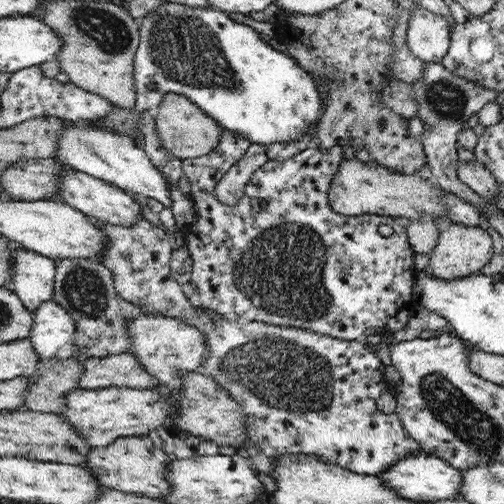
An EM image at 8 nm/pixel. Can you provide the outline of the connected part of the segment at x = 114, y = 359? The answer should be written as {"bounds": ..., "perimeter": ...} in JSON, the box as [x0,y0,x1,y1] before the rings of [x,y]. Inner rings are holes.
{"bounds":[78,352,160,389],"perimeter":[[[130,352],[88,357],[82,361],[84,371],[78,379],[78,389],[118,388],[156,388],[160,380],[150,376],[142,362]]]}

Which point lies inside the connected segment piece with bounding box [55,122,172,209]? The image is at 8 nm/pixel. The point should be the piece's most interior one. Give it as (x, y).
(110, 156)

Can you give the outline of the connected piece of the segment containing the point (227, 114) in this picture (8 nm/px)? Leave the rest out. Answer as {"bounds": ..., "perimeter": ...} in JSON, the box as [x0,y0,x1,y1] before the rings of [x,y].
{"bounds":[135,1,321,145],"perimeter":[[[166,1],[157,10],[138,20],[141,44],[135,58],[136,110],[154,111],[168,94],[180,94],[203,109],[218,124],[245,136],[251,144],[269,145],[302,139],[310,133],[318,136],[321,100],[311,74],[300,68],[290,54],[274,50],[254,28],[232,20],[215,8],[192,8]]]}

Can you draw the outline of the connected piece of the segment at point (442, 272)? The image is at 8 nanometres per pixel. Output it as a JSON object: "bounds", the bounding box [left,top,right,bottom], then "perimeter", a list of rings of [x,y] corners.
{"bounds":[427,224,494,279],"perimeter":[[[449,224],[442,229],[438,235],[436,246],[429,254],[427,271],[434,277],[439,279],[459,279],[470,276],[470,274],[478,274],[478,270],[482,266],[488,264],[488,260],[492,258],[494,250],[492,250],[492,238],[486,234],[486,230],[480,227],[472,227],[469,225]]]}

